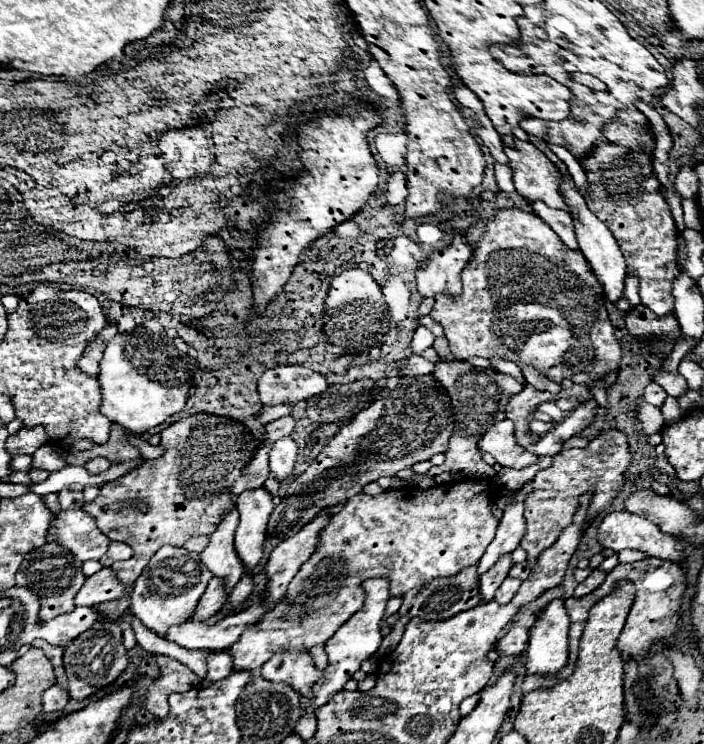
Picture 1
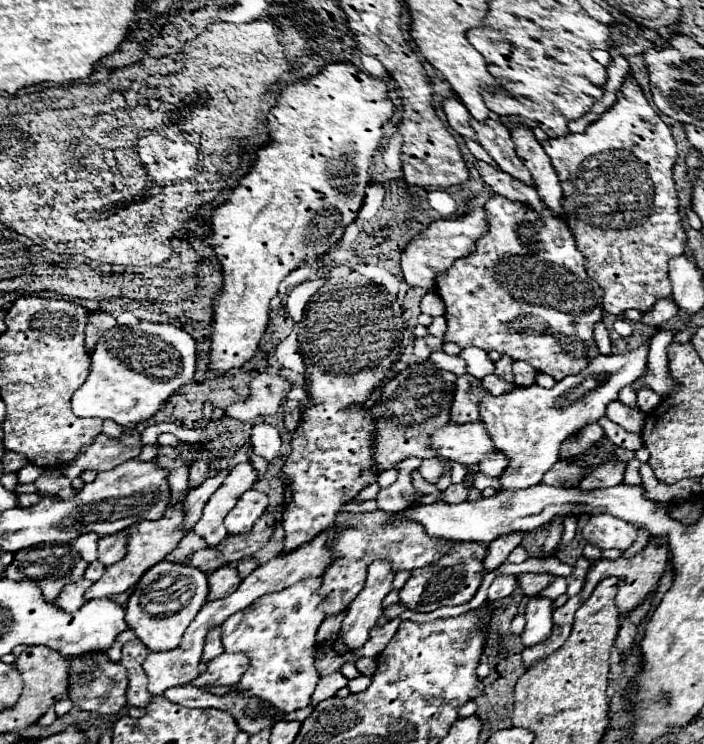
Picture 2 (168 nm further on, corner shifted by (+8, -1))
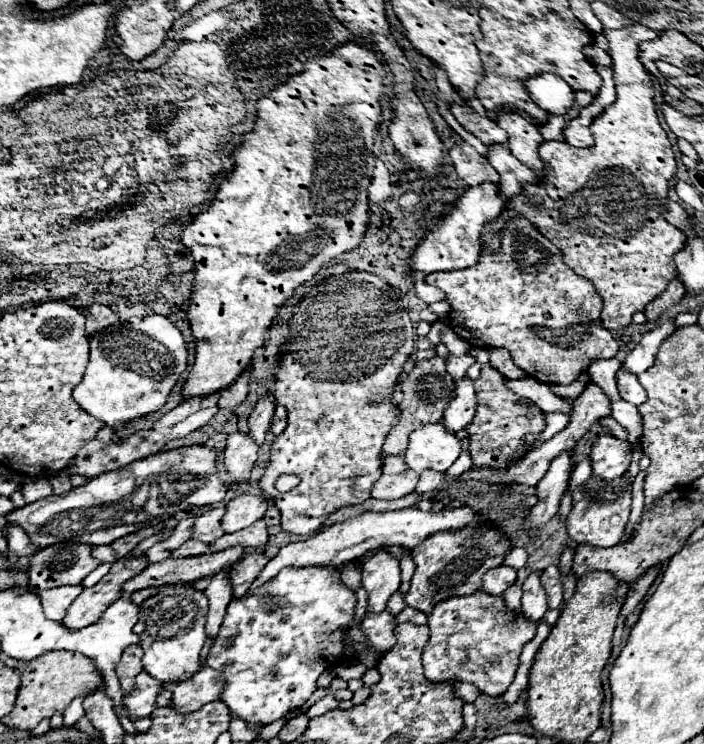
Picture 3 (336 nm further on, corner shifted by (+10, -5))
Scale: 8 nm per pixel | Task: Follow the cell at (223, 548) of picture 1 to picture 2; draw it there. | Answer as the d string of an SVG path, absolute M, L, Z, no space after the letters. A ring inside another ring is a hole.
M238 464L228 474L224 484L206 502L202 518L194 526L194 532L202 536L210 548L216 548L228 538L228 532L224 528L224 516L236 506L242 492L252 488L254 482L256 482L256 470L250 464Z

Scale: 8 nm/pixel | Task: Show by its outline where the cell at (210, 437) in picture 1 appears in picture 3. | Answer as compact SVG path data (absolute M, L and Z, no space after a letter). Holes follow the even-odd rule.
M144 556L120 558L112 564L112 570L92 588L84 588L82 594L70 604L62 624L70 630L80 630L94 624L104 610L122 596L122 584L146 568Z

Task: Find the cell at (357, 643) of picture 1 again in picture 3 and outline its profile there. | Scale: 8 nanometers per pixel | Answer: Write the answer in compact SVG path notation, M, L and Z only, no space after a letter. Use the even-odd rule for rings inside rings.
M378 548L378 552L362 564L362 586L368 592L368 610L382 612L388 598L400 588L400 582L398 560L388 548Z

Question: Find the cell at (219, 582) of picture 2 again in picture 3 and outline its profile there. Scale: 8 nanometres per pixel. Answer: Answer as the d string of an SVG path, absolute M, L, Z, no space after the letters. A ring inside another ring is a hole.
M254 552L244 556L242 560L238 560L232 570L230 570L230 580L232 580L232 590L234 596L240 598L248 592L250 584L256 580L256 576L260 574L260 570L270 562L270 558L262 552Z

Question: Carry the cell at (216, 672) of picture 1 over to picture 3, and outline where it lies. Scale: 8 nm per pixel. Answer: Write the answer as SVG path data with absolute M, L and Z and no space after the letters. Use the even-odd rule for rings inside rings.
M220 570L216 576L212 576L204 594L208 594L208 602L210 602L210 610L208 610L208 616L206 616L206 634L210 638L216 638L220 624L224 620L224 614L226 614L226 606L232 600L228 570Z

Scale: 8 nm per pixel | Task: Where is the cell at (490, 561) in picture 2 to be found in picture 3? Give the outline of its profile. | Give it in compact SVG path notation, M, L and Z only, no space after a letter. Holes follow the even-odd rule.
M572 450L562 452L552 460L548 472L536 486L538 490L538 504L532 508L532 514L526 518L526 530L542 530L542 526L558 512L560 500L568 488L568 478L572 472Z

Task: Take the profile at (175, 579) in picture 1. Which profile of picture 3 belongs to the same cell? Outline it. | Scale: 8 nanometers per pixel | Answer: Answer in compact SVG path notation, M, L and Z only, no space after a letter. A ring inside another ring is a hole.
M174 584L164 586L152 598L148 598L140 606L140 620L134 630L140 636L140 646L144 648L144 670L164 682L164 684L178 684L180 680L190 680L202 666L200 666L200 650L206 642L206 612L208 612L208 598L204 592L194 590L188 584Z

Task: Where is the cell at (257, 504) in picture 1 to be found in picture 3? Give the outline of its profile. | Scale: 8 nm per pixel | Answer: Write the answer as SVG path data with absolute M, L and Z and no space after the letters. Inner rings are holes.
M238 494L226 504L222 526L226 532L238 532L260 520L266 510L268 502L262 494Z

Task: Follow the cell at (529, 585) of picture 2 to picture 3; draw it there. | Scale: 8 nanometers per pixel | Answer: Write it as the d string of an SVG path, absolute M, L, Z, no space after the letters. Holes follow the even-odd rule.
M548 566L542 574L542 586L548 594L548 608L558 608L562 604L562 576L558 566Z

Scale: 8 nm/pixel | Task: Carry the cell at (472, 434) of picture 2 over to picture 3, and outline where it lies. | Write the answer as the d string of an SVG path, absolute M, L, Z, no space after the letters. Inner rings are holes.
M426 424L408 436L404 460L416 474L424 470L446 472L458 458L462 444L442 424Z

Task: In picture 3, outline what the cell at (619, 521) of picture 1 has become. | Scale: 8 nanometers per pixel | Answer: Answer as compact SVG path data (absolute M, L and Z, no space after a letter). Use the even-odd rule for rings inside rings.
M628 474L620 476L620 480L600 480L598 476L590 476L582 488L572 492L572 510L566 518L566 530L576 544L590 544L600 548L616 546L622 536L630 516L630 486L632 480Z

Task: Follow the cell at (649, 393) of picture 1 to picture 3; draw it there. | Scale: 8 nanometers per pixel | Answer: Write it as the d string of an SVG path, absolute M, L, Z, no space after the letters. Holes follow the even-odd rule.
M618 370L618 372L616 372L616 382L618 382L620 396L622 396L626 402L640 406L640 404L646 400L646 392L642 390L638 378L636 378L632 372L628 372L628 370Z

